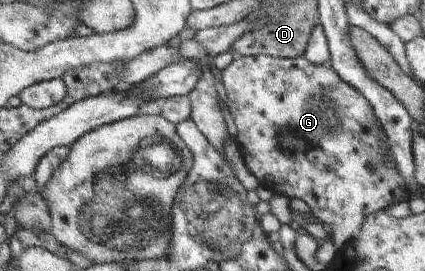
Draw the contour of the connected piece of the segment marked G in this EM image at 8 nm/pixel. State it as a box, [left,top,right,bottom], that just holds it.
[220,55,409,251]

